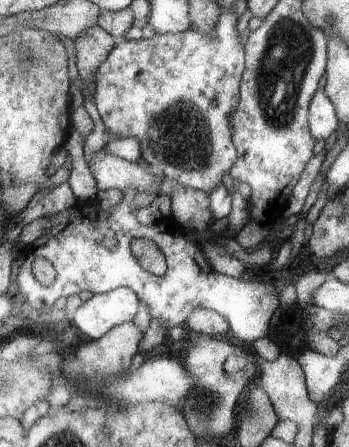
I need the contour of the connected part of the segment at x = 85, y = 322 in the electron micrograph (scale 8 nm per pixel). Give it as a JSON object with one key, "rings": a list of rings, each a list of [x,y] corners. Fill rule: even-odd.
{"rings":[[[117,288],[107,294],[91,296],[75,310],[75,314],[71,314],[71,322],[79,334],[95,342],[111,328],[131,322],[139,310],[139,304],[141,300],[131,288]]]}

